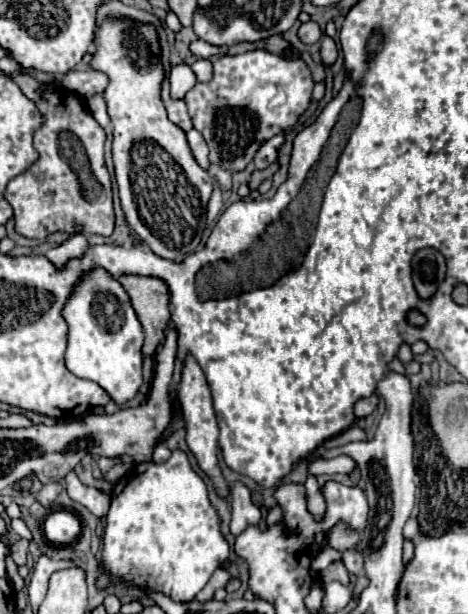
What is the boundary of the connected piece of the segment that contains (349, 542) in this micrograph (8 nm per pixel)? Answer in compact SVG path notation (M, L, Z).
M338 523L334 531L330 531L330 537L328 537L328 545L338 549L338 551L346 551L346 549L354 549L360 541L360 533L354 533L350 531L344 523Z

